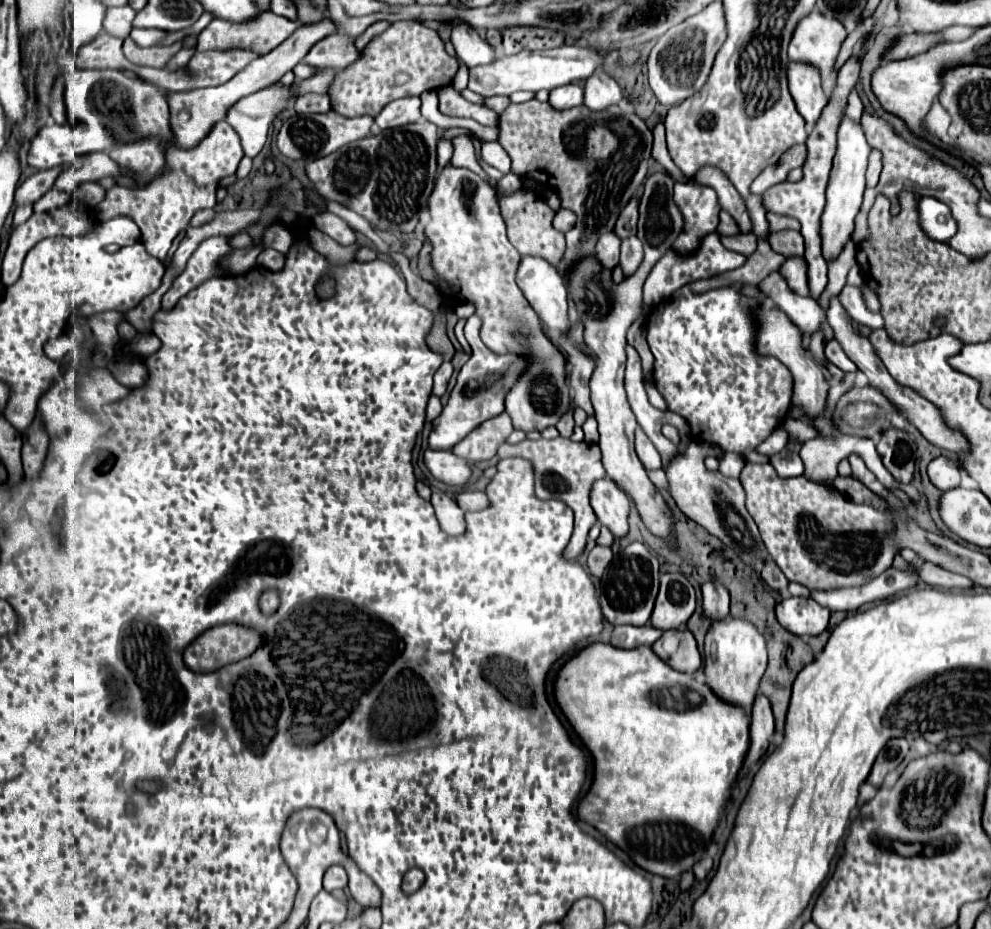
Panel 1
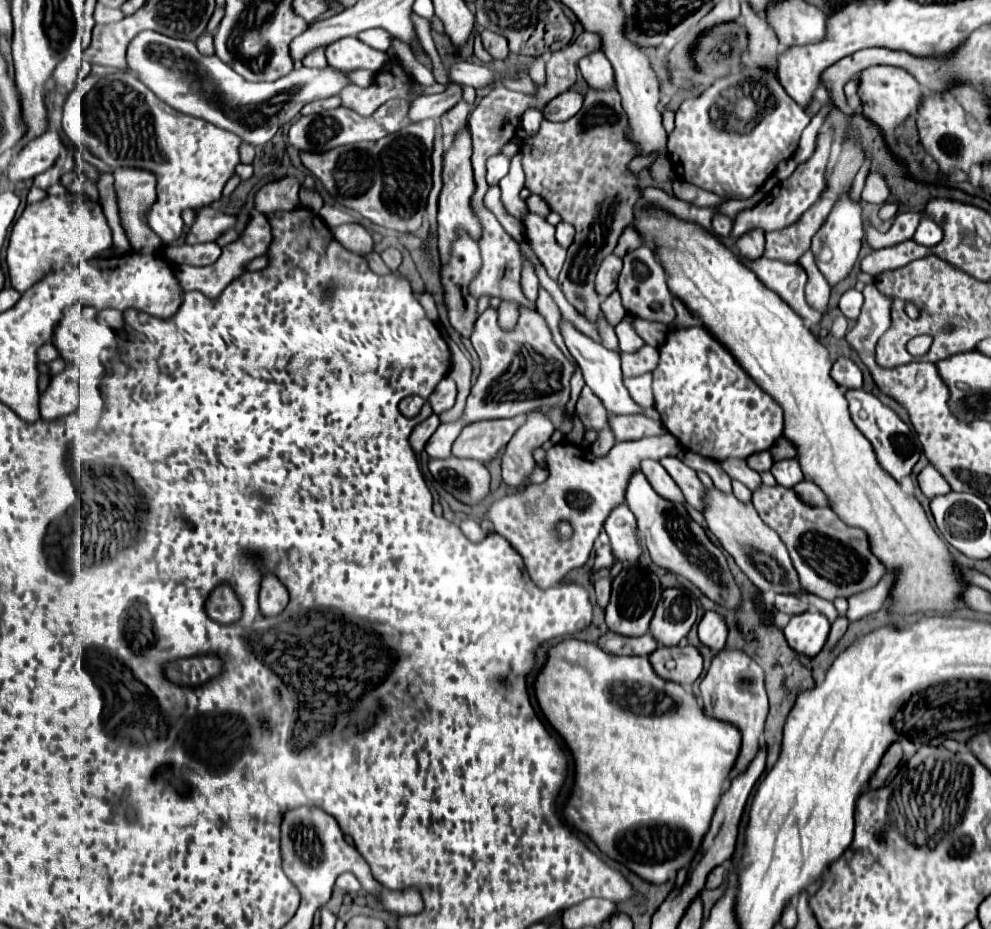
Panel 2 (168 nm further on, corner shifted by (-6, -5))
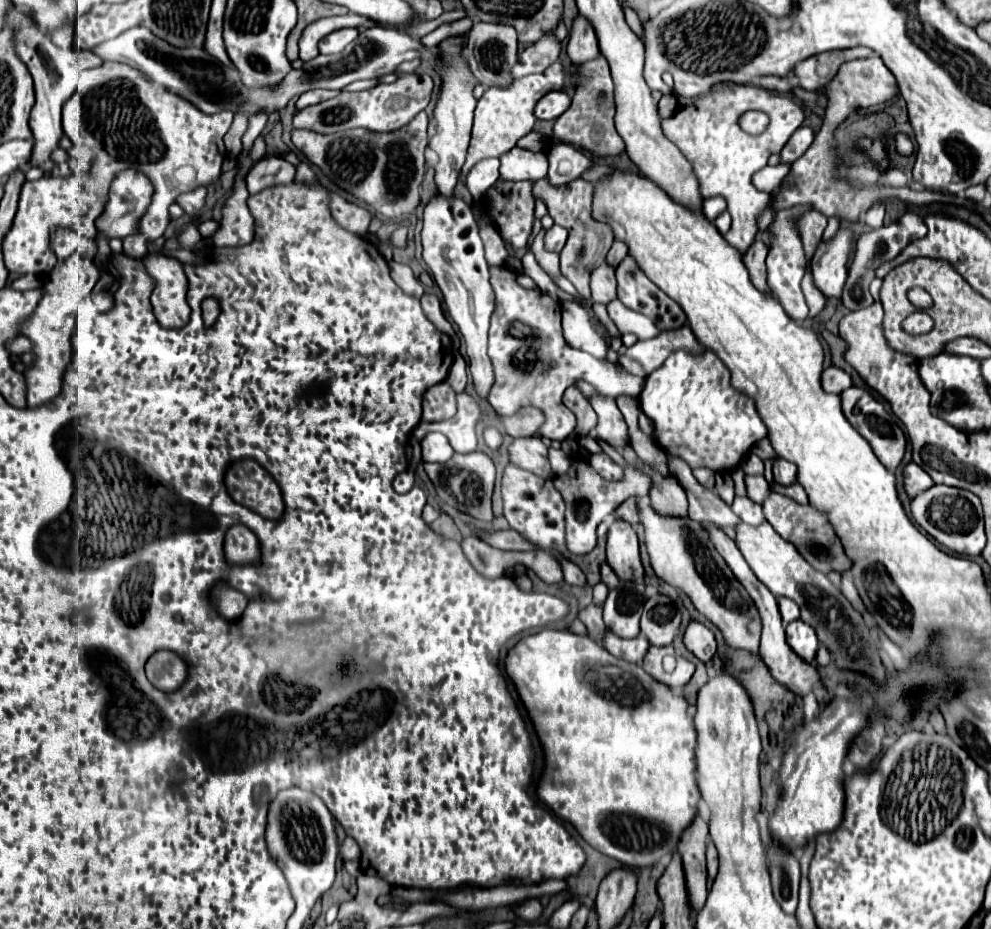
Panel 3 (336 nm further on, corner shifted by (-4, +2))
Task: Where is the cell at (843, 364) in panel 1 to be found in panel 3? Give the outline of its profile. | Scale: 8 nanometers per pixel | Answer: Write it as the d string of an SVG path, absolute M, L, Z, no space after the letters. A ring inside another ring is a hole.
M827 367L821 375L821 387L827 391L827 393L841 393L845 389L851 387L851 377L843 371L843 369L837 369L837 367Z

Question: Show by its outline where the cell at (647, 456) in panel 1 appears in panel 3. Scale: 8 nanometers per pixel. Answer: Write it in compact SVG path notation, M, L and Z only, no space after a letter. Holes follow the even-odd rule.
M657 475L649 489L649 497L651 497L653 509L657 509L657 513L661 513L663 517L669 517L669 515L687 517L689 515L685 489L673 477Z

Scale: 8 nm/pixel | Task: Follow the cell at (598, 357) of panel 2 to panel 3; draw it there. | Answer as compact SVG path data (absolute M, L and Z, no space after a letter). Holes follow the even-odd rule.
M595 395L591 399L591 405L597 413L597 427L595 427L595 435L609 443L615 449L621 449L621 445L625 445L625 441L629 441L629 433L627 433L627 423L615 403L615 397L607 397L607 395Z

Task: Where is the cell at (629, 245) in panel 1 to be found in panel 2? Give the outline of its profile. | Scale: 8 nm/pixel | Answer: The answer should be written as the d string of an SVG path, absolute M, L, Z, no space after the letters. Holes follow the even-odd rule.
M643 244L623 258L623 270L619 276L619 292L623 298L623 306L629 314L635 314L645 320L657 320L663 324L671 324L675 320L675 310L673 310L673 294L667 288L667 274L663 266L655 260L653 248Z

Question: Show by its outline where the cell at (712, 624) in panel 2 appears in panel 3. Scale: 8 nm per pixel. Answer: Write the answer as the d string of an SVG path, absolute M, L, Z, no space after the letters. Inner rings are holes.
M691 621L687 625L685 635L683 635L683 643L703 663L707 663L715 655L715 637L713 637L713 633L697 621Z

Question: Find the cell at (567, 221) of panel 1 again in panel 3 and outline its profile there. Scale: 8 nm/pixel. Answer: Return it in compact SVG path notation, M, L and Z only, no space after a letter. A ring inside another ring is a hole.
M553 225L547 233L545 233L545 249L547 251L555 251L559 253L563 249L567 241L567 229L561 229L559 225Z

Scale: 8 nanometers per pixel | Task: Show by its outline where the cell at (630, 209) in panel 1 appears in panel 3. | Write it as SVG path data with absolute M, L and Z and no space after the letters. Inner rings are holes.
M615 241L607 253L607 265L617 267L617 263L621 263L625 257L627 257L627 245L623 245L621 241Z

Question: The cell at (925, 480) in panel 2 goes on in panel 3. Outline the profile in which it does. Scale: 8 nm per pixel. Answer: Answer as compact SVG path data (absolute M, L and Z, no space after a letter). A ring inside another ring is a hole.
M909 463L905 465L903 469L903 487L905 487L905 493L909 499L913 499L915 495L927 491L929 487L933 487L933 479L915 463Z

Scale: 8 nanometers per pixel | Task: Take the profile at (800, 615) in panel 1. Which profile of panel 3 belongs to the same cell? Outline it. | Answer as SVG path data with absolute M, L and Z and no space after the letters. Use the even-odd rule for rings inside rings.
M799 619L799 621L793 621L793 623L787 625L787 645L803 661L813 663L817 647L819 647L819 641L817 641L817 635L813 633L813 629Z

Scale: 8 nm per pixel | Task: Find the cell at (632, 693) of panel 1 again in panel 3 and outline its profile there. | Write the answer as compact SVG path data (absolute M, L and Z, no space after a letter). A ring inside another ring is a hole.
M543 629L539 633L523 637L513 649L509 649L509 653L505 657L505 669L507 669L507 675L511 677L511 681L515 683L517 695L519 695L521 703L525 705L529 719L533 723L533 729L537 733L537 739L543 747L545 763L543 763L543 773L541 773L539 785L535 789L539 801L543 801L559 819L569 821L591 847L595 847L599 853L603 853L607 857L617 859L623 865L647 867L647 865L659 863L661 859L671 857L677 851L681 833L691 825L691 821L697 813L697 803L699 803L699 789L697 789L697 781L695 781L697 733L695 733L691 717L687 715L685 697L679 695L677 691L669 689L667 685L651 679L639 665L633 665L623 659L613 657L607 649L603 649L599 643L595 643L587 635L573 635L569 631Z

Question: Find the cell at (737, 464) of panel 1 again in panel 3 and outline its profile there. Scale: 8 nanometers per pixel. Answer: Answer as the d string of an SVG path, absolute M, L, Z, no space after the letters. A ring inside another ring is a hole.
M735 497L731 509L741 517L741 521L749 525L761 525L761 521L765 521L761 505L753 503L749 497Z

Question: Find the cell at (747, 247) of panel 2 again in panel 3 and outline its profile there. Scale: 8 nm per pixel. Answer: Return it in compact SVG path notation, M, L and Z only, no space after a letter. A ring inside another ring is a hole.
M755 241L749 251L743 255L745 267L749 269L751 281L753 285L757 285L757 289L761 289L763 293L771 293L769 285L767 285L767 269L765 269L765 257L767 257L767 247L761 241Z

